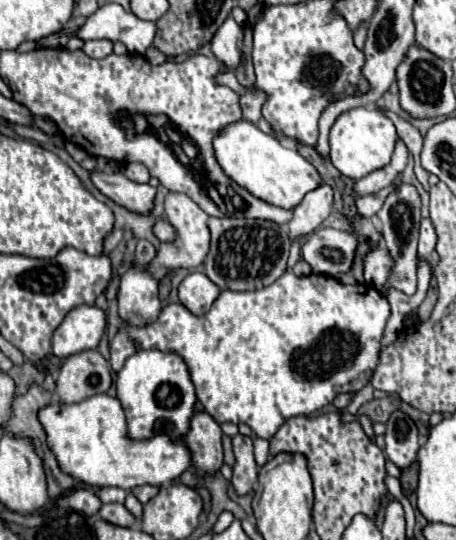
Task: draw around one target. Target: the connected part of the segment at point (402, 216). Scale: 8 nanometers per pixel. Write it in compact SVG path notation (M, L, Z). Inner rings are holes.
M400 182L396 186L396 190L392 194L388 194L384 206L378 212L378 218L382 220L382 236L384 236L386 248L390 250L390 254L396 262L388 284L402 290L408 296L412 296L416 292L416 264L418 264L416 246L418 246L418 230L420 230L420 220L422 220L420 208L422 208L422 200L420 200L416 186Z

